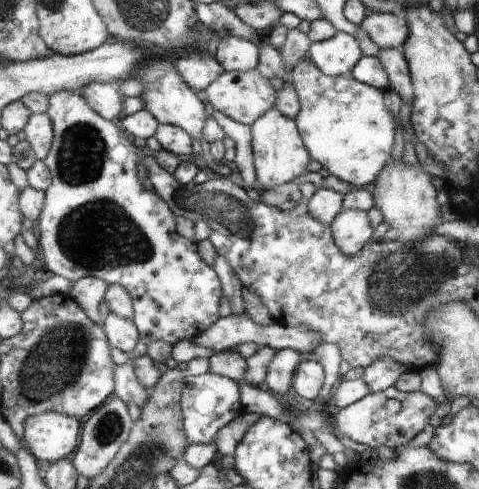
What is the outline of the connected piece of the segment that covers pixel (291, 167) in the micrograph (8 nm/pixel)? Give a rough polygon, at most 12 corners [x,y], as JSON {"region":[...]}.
{"region":[[275,105],[251,124],[262,190],[305,174],[310,153]]}

